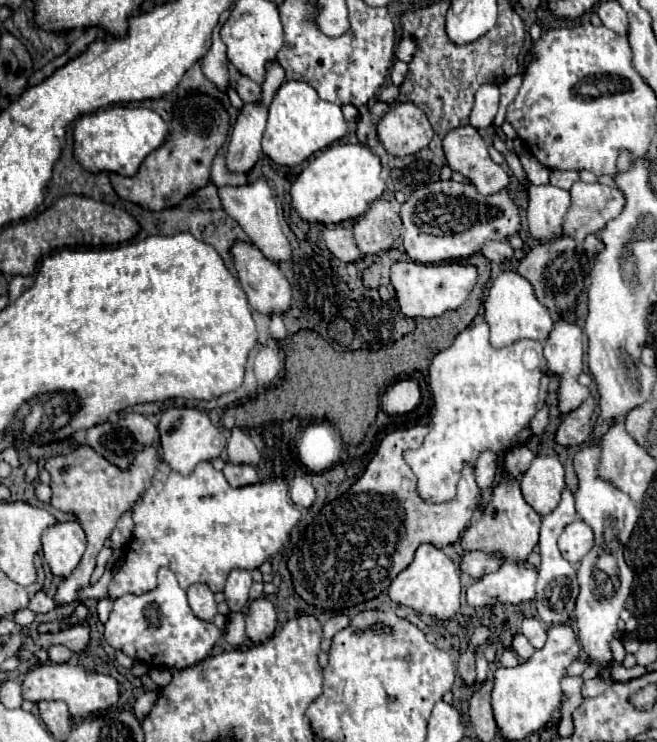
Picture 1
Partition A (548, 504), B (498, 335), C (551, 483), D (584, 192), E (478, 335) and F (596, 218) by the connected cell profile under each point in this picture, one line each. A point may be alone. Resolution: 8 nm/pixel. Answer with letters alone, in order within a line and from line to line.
A C
B
D F
E

